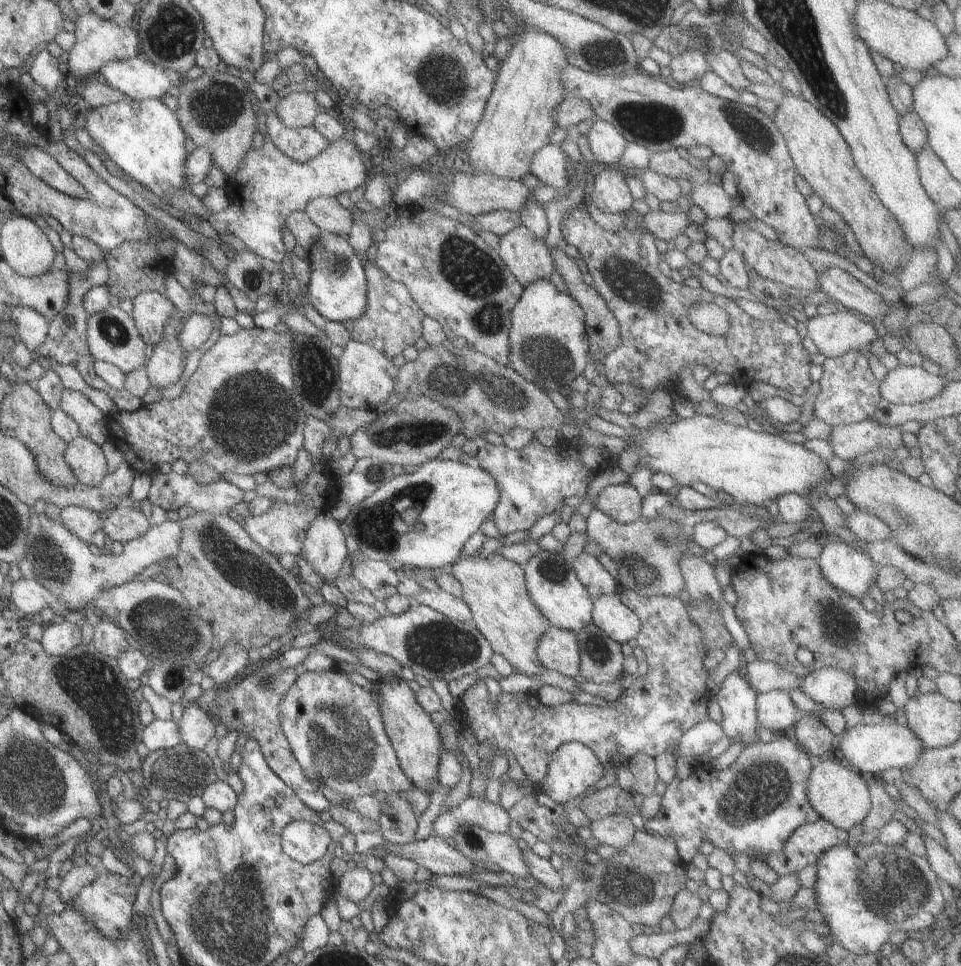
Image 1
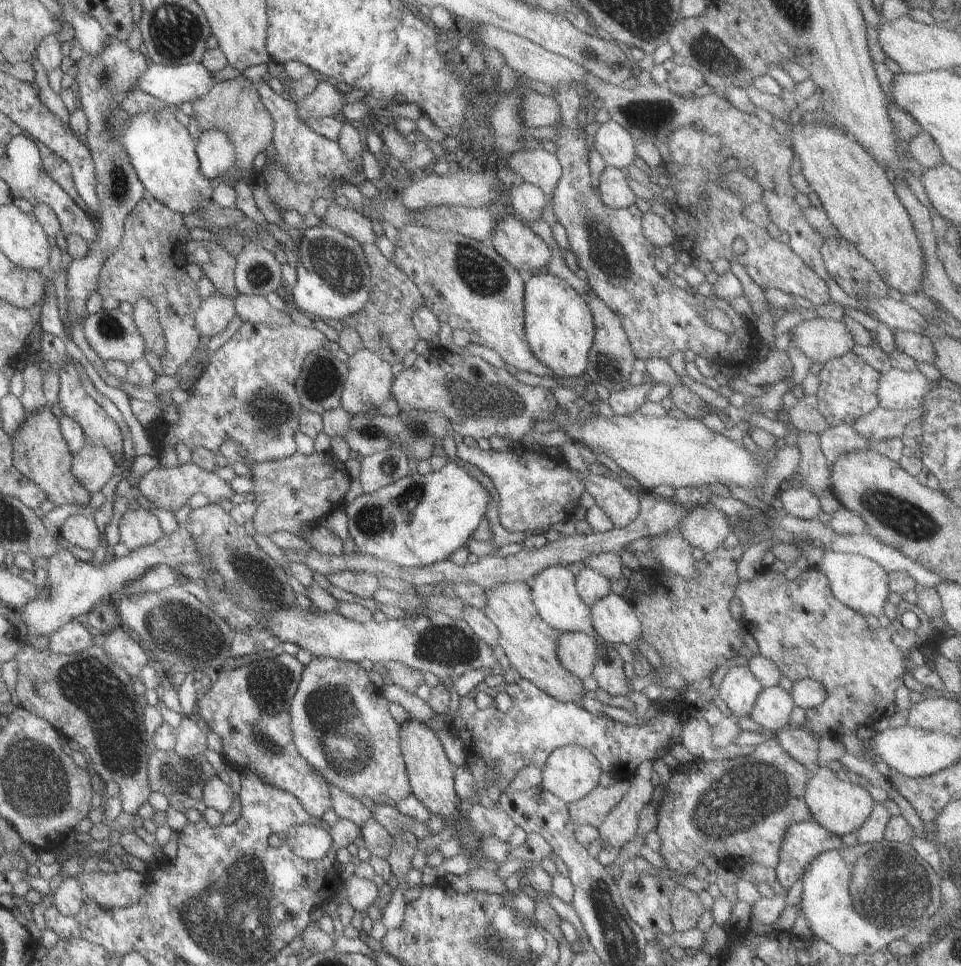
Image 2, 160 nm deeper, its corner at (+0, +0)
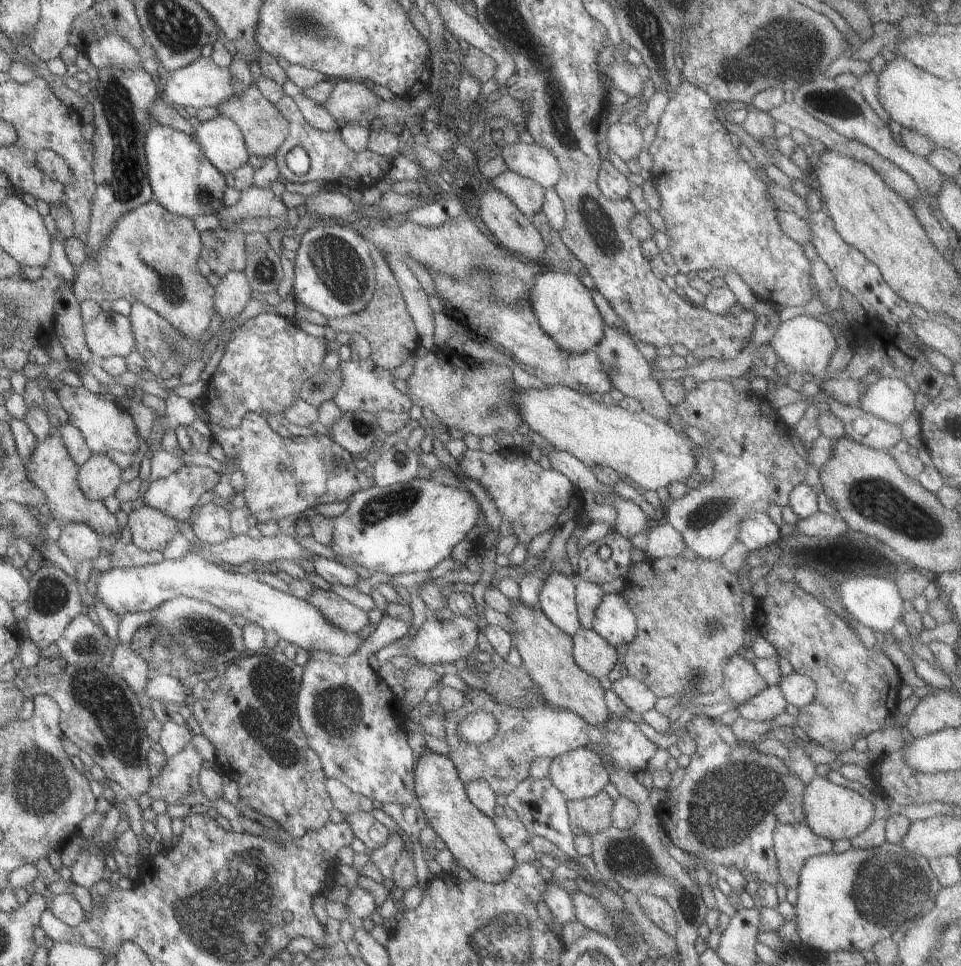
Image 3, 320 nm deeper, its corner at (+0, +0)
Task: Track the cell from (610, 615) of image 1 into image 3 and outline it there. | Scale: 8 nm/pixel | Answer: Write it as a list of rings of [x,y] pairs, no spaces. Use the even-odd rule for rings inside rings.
[[[621,593],[605,594],[595,608],[592,630],[609,645],[631,643],[636,634],[636,621]]]

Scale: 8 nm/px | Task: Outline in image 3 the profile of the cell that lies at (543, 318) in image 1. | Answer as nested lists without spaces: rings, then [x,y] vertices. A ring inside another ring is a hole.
[[[544,270],[537,274],[531,286],[527,288],[529,294],[530,309],[535,322],[539,324],[539,330],[559,346],[559,350],[567,354],[583,354],[593,350],[597,342],[603,336],[603,320],[599,316],[591,291],[581,284],[579,278],[569,273],[561,273],[552,270]]]

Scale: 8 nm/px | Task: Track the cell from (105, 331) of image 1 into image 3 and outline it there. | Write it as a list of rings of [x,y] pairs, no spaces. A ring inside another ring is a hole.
[[[102,311],[82,324],[84,344],[95,360],[112,355],[125,357],[134,346],[130,321],[127,316]]]

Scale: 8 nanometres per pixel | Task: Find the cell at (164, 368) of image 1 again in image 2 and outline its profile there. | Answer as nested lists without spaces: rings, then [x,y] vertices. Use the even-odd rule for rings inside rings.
[[[140,199],[124,219],[119,244],[117,244],[115,252],[103,262],[94,290],[99,296],[111,296],[118,303],[125,301],[133,304],[139,298],[143,298],[155,306],[155,310],[159,314],[159,327],[162,329],[163,351],[154,362],[154,367],[157,374],[169,377],[174,377],[179,368],[186,364],[187,359],[196,350],[200,337],[193,326],[193,314],[195,314],[195,310],[198,310],[202,300],[197,294],[196,283],[184,271],[184,267],[187,265],[185,244],[187,244],[188,238],[187,228],[183,226],[182,220],[183,215],[168,210],[154,199]]]

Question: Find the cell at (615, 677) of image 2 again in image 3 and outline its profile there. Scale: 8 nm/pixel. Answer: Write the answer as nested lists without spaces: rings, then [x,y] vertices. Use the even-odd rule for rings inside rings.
[[[628,675],[613,681],[610,690],[627,709],[637,715],[642,715],[653,709],[658,700],[643,682]]]

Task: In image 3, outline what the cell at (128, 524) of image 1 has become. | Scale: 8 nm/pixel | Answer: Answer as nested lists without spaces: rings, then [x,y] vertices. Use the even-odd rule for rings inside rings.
[[[146,505],[131,510],[126,516],[131,543],[146,552],[162,552],[173,535],[179,532],[175,520]]]

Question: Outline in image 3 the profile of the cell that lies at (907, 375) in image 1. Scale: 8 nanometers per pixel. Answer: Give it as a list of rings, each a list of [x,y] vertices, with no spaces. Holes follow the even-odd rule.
[[[879,377],[859,396],[857,407],[875,418],[901,425],[914,413],[915,394],[899,378]]]

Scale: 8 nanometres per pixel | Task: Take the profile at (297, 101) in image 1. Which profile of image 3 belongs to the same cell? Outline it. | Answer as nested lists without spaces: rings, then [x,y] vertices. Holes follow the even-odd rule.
[[[334,80],[331,92],[327,94],[325,102],[321,104],[323,110],[327,110],[327,114],[339,123],[355,122],[368,125],[375,118],[375,110],[378,108],[380,98],[375,96],[370,90],[368,84],[359,84],[359,82],[347,80]]]

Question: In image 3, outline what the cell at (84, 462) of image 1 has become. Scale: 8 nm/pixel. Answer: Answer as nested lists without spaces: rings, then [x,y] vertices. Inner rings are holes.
[[[91,453],[84,464],[77,468],[77,486],[81,493],[88,500],[102,501],[107,496],[114,494],[116,488],[119,486],[121,470],[112,460],[107,458],[103,453]]]

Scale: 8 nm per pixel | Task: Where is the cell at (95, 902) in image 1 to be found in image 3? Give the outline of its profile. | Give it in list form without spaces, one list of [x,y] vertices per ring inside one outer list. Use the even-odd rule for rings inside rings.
[[[88,845],[79,850],[75,862],[70,867],[71,881],[88,890],[103,879],[103,868],[105,868],[103,856],[97,856],[94,846]]]

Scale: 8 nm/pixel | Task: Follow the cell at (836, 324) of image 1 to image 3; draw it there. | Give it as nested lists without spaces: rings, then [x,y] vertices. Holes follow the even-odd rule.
[[[795,315],[789,320],[781,321],[767,343],[773,349],[776,358],[785,364],[787,370],[811,377],[819,377],[825,372],[831,353],[835,350],[835,340],[829,326],[809,315]]]

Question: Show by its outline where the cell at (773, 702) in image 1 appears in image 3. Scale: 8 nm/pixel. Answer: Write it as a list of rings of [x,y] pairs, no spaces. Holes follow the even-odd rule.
[[[769,685],[735,708],[740,718],[753,722],[771,722],[785,713],[786,705],[778,686]]]

